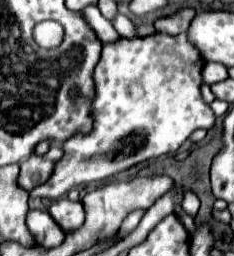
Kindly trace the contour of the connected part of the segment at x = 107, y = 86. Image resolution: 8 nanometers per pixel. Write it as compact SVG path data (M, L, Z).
M155 32L145 38L119 38L113 44L103 44L101 58L93 70L95 82L95 98L91 104L93 130L89 134L77 132L63 142L63 158L55 164L49 180L35 186L29 192L29 196L59 200L67 196L69 190L75 186L105 180L139 162L175 152L197 128L209 130L215 124L215 114L209 108L209 104L201 98L205 64L207 60L203 60L199 48L195 48L189 42L187 32L177 36Z

